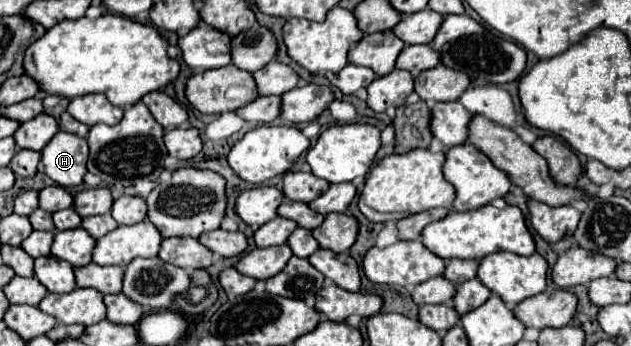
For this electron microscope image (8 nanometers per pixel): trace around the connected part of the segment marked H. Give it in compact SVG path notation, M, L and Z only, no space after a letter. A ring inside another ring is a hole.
M57 132L41 152L43 172L63 188L79 186L87 172L87 156L89 146L85 138L69 132Z

